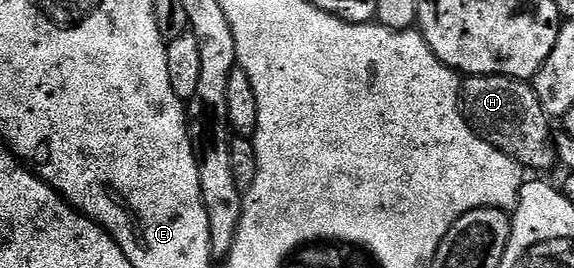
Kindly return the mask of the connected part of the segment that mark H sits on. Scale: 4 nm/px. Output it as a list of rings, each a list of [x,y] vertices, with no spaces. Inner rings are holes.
[[[476,74],[462,84],[462,108],[474,131],[488,144],[502,150],[519,166],[530,170],[550,170],[558,162],[555,135],[550,135],[552,120],[540,104],[533,85],[503,74]]]

